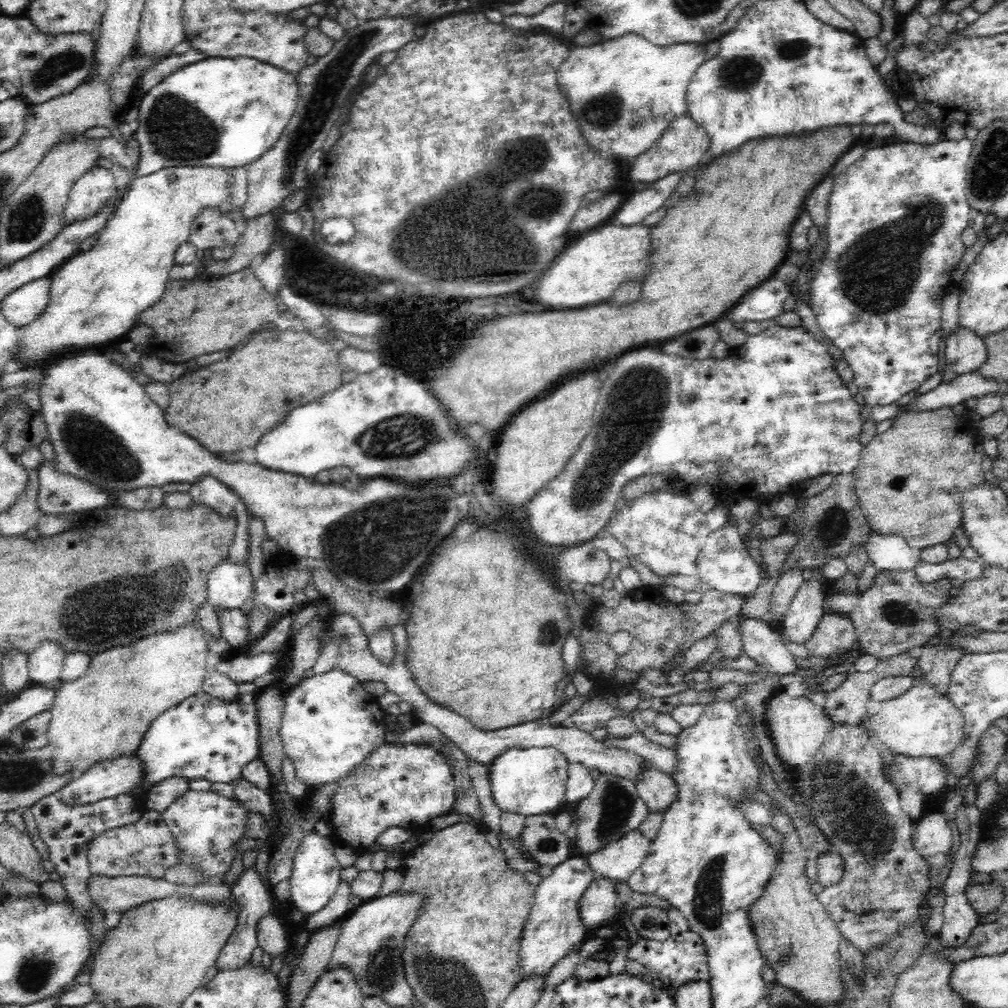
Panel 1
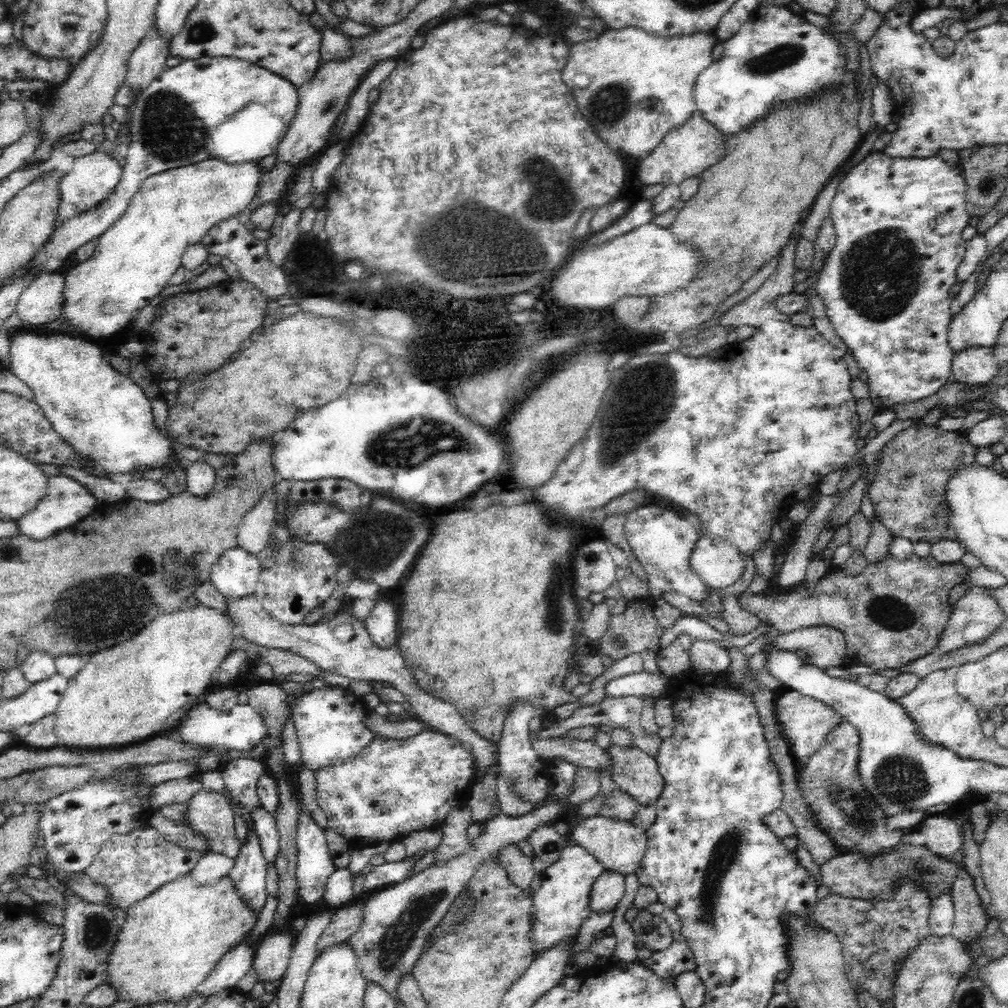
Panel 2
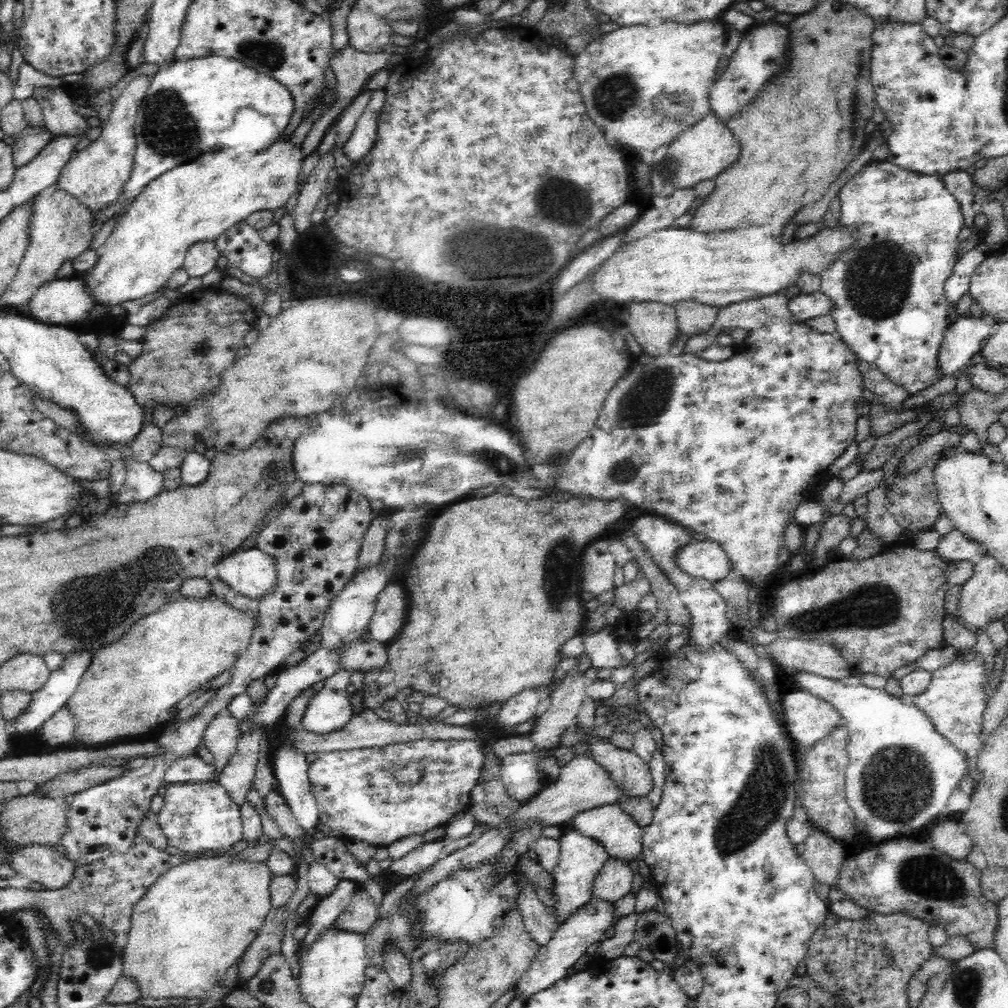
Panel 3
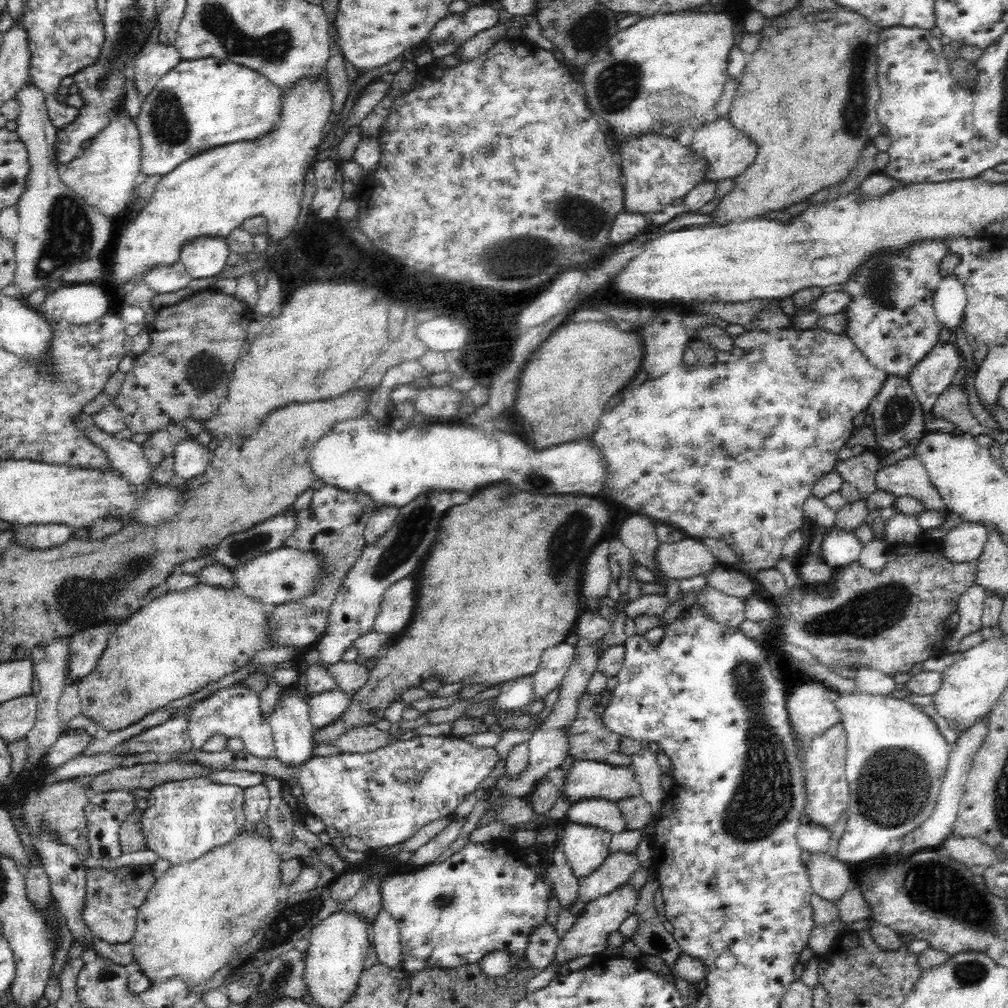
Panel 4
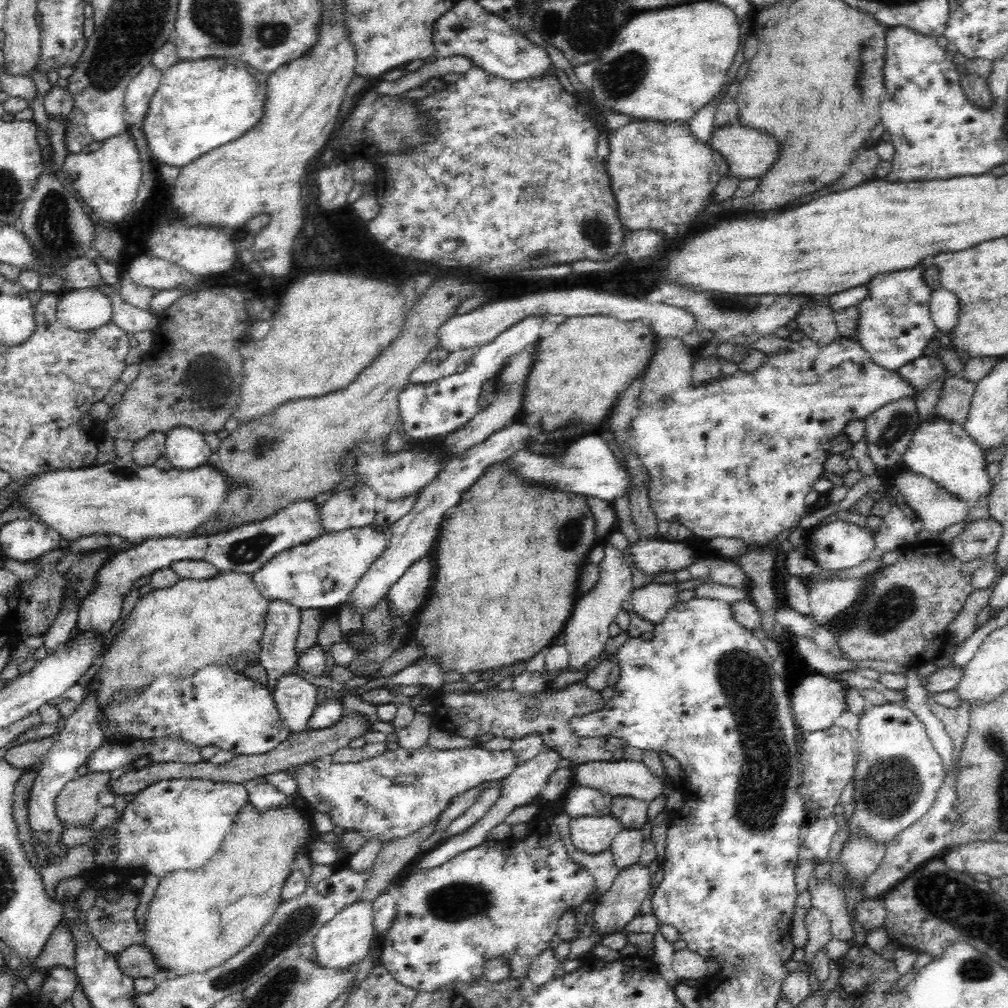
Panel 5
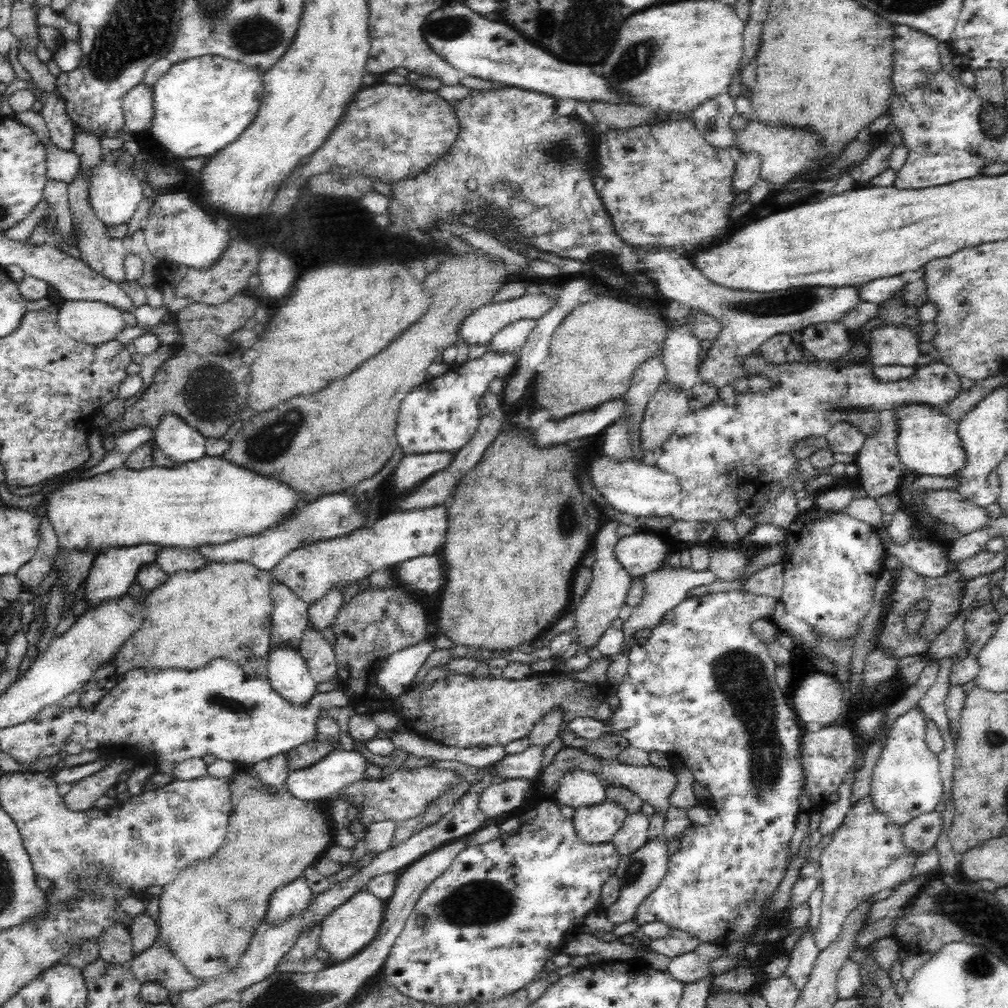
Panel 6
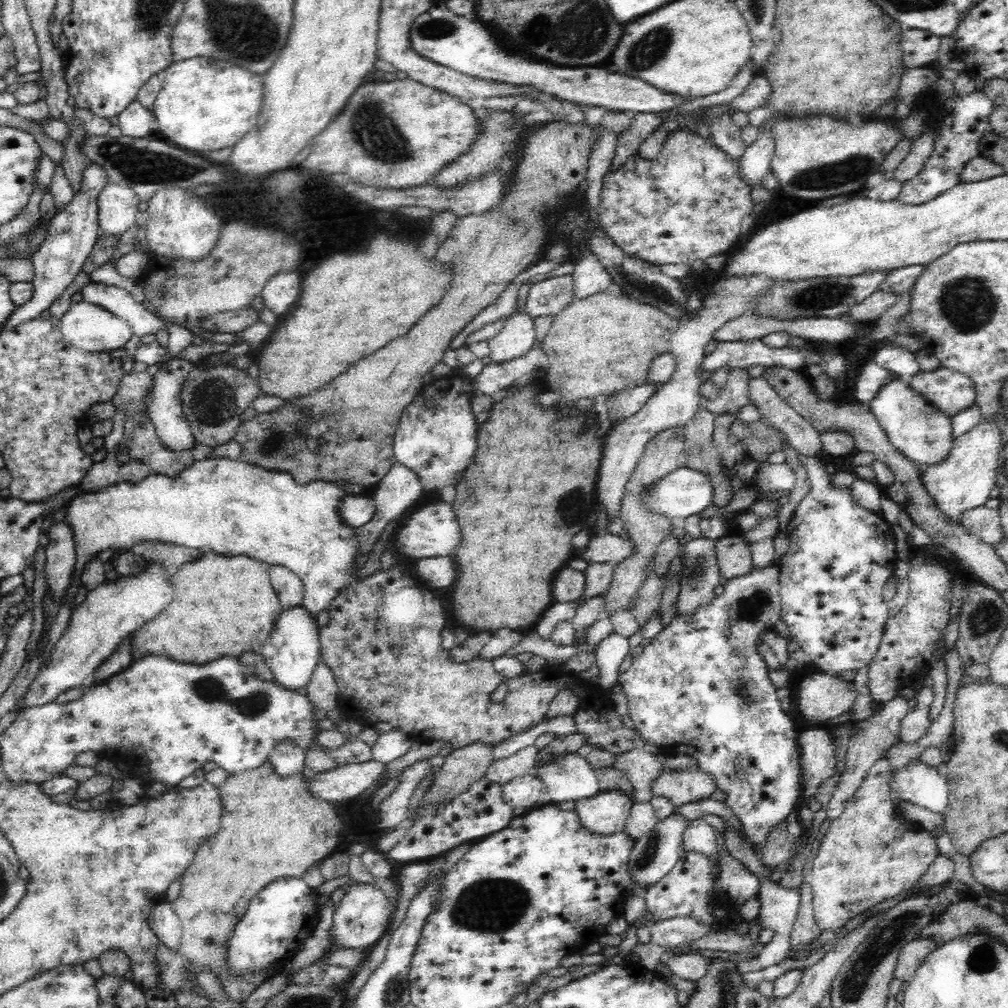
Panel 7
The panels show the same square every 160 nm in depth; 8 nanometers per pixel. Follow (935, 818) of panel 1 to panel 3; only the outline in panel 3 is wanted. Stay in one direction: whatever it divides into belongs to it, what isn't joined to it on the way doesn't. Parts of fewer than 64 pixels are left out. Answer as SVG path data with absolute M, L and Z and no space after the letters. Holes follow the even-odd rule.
M938 819L928 831L934 848L964 861L972 852L973 839L966 835L966 824L954 819Z

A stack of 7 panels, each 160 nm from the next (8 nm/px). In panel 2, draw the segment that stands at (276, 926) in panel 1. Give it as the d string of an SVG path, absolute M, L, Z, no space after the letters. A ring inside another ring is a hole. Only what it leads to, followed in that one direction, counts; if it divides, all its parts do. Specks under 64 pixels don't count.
M267 932L257 942L253 958L253 968L256 971L257 982L274 982L279 986L289 967L289 958L294 946L294 938L288 932Z

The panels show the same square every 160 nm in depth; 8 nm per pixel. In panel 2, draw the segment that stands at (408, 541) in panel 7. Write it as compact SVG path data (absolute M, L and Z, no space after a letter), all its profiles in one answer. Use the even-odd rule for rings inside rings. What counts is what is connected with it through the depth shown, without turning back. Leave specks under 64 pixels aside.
M231 548L212 565L210 582L226 599L254 595L260 579L260 559L240 548Z

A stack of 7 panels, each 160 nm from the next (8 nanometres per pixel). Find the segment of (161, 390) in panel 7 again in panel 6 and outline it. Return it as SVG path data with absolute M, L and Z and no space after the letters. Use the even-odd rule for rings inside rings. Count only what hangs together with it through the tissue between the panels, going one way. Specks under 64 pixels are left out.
M174 413L163 417L152 438L158 448L178 464L195 461L206 455L204 436Z

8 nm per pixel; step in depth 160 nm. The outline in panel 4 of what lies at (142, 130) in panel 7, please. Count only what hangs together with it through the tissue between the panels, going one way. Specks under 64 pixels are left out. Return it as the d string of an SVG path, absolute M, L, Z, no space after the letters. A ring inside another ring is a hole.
M159 42L138 55L131 67L131 77L139 96L148 96L160 78L181 61L180 53L174 44Z

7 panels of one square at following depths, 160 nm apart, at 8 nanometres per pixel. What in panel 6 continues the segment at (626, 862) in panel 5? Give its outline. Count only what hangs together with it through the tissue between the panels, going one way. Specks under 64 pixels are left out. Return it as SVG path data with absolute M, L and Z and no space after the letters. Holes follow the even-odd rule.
M641 811L628 813L624 825L612 840L621 857L632 854L648 842L649 827L650 820L644 813Z

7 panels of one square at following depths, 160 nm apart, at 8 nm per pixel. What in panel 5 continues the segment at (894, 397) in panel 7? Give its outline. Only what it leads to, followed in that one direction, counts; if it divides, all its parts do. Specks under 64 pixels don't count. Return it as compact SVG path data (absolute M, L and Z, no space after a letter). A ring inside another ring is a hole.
M938 416L923 420L918 426L902 461L910 471L931 478L970 507L983 504L993 489L988 481L984 451L964 431L963 426Z

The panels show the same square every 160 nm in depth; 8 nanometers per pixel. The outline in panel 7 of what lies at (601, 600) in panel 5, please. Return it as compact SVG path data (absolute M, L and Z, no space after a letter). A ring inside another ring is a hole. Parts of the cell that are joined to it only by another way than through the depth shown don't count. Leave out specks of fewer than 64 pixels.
M764 276L726 277L724 284L716 284L712 294L701 297L702 306L698 310L690 311L688 315L685 315L685 318L679 320L679 328L674 330L667 352L677 361L674 374L671 374L666 382L660 383L658 390L646 400L646 404L642 408L620 424L610 426L606 432L600 468L598 468L596 500L599 505L606 507L611 517L619 518L625 484L642 458L646 444L649 444L664 430L685 427L696 416L701 398L699 388L702 384L697 374L697 368L705 358L704 348L713 339L712 334L734 318L749 315L759 303L759 297L770 291L772 286L776 286L776 282L772 282Z

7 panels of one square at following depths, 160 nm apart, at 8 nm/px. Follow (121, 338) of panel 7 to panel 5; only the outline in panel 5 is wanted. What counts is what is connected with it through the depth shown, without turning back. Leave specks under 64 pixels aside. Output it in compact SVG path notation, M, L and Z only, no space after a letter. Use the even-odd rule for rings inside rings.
M82 290L70 293L59 293L57 305L57 320L72 328L72 331L90 332L112 323L112 304L110 298L99 290Z

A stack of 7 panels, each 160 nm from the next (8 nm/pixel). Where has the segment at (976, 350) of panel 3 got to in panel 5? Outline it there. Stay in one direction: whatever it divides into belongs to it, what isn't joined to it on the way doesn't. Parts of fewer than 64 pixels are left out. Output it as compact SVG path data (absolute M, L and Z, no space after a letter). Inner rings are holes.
M922 356L912 363L902 365L897 373L916 389L916 406L920 419L936 418L935 406L938 402L945 378L950 373L939 356Z

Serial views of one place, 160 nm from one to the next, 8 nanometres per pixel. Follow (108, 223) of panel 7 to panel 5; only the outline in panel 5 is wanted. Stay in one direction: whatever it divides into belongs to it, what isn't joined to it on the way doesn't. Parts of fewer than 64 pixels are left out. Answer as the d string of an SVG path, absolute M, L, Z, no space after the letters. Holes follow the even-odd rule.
M128 129L103 140L98 150L69 153L58 169L80 194L86 206L102 221L115 225L132 214L132 202L136 200L142 182L142 167L136 143Z

